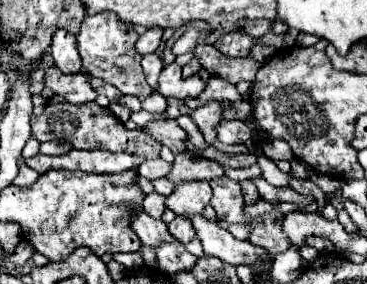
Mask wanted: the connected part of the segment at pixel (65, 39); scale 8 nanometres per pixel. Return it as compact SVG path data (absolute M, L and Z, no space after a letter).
M60 28L56 34L54 34L54 40L52 40L52 58L54 58L54 64L64 72L64 74L74 74L74 72L80 72L82 68L82 58L78 54L78 48L76 48L76 36L70 34L68 30Z

